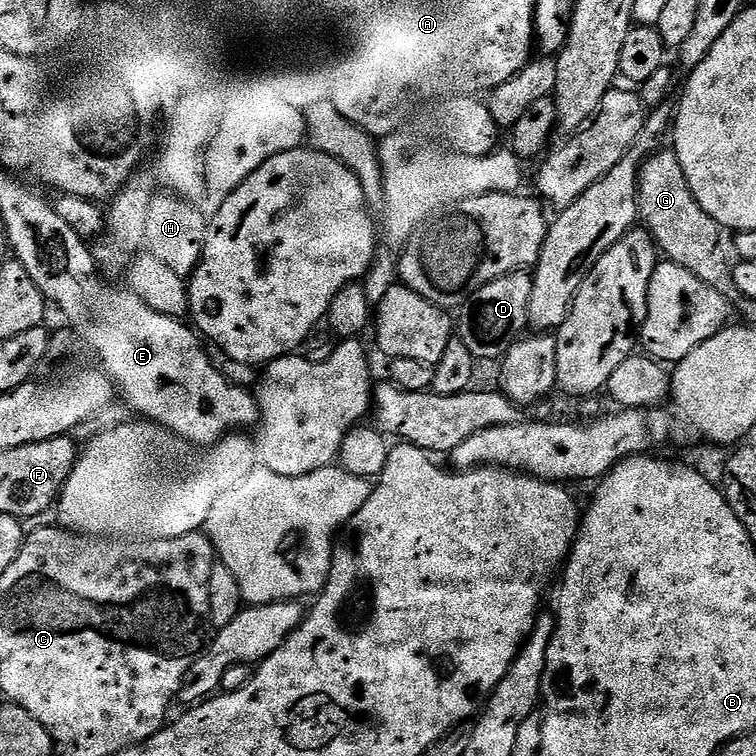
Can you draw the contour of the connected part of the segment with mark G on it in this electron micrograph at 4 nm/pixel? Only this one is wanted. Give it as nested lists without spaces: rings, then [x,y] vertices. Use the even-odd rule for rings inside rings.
[[[657,150],[640,165],[638,190],[636,191],[636,210],[641,225],[656,241],[656,247],[664,252],[669,261],[682,270],[690,270],[694,278],[706,282],[722,295],[731,297],[736,292],[732,281],[733,265],[728,264],[728,252],[720,241],[722,229],[720,223],[694,198],[690,190],[690,182],[686,182],[686,174],[682,170],[682,162],[678,162],[675,151]]]

